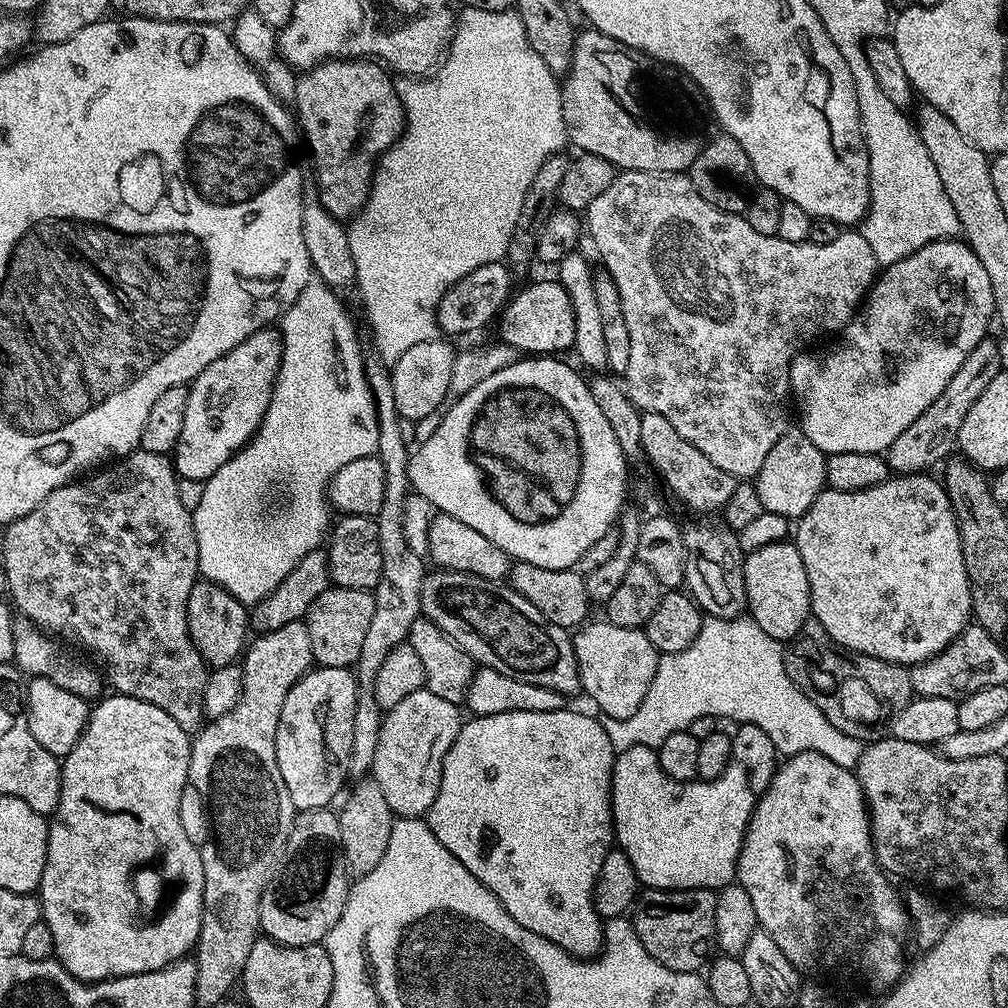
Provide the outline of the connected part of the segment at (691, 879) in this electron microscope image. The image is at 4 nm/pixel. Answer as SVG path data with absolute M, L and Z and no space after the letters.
M741 724L732 736L730 766L713 780L695 779L691 782L675 780L662 770L656 749L630 746L630 750L616 752L612 762L612 822L614 840L619 851L630 858L637 881L645 889L710 888L719 890L736 880L736 863L740 847L748 829L760 795L770 786L778 767L778 753L770 737L753 724Z

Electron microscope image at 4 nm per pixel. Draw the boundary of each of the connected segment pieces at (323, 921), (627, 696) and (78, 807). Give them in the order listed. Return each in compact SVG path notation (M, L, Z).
M315 808L309 812L297 811L288 840L278 857L278 871L274 879L265 886L260 899L261 933L276 944L285 944L291 948L321 943L334 922L342 918L349 887L350 873L348 864L344 861L339 815L328 808Z
M607 622L583 625L572 636L574 654L578 662L578 674L583 695L588 695L610 718L630 718L642 706L650 682L654 682L654 670L660 656L656 647L639 628L623 628Z
M119 694L105 695L99 701L100 705L93 707L88 714L88 724L84 727L84 733L78 738L78 742L74 746L74 750L70 750L68 756L63 757L60 766L60 797L56 803L56 811L51 813L48 820L48 845L46 846L46 866L42 870L42 882L38 889L38 899L40 902L40 910L42 913L42 921L50 928L53 934L53 950L55 959L60 961L61 966L68 971L71 976L83 980L85 982L95 982L98 980L113 980L116 976L129 976L130 974L146 974L153 972L159 968L164 968L167 964L173 964L175 960L183 960L195 949L196 939L200 937L200 927L202 926L202 918L204 917L204 871L202 870L202 858L200 857L200 849L197 841L192 841L188 837L188 832L184 829L184 820L180 817L180 803L184 800L184 787L189 787L188 767L190 766L190 754L192 753L192 740L189 733L182 730L182 726L178 726L178 722L174 722L174 718L170 718L170 714L166 714L166 710L158 710L158 706L154 706L145 700L139 700L133 696L121 696Z

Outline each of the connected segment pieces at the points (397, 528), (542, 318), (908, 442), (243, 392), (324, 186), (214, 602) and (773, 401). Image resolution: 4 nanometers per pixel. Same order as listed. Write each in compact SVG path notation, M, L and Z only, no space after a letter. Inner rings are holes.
M368 358L364 361L364 373L376 403L378 418L378 453L382 468L386 470L386 494L382 498L380 512L375 522L378 526L378 542L382 546L382 578L374 589L376 609L370 622L365 641L362 642L362 654L358 654L354 665L357 682L356 705L354 706L354 742L348 763L348 771L353 777L364 778L371 773L374 762L374 750L378 750L378 730L384 721L384 712L374 698L374 678L382 662L386 662L386 654L394 650L394 646L405 643L408 639L410 626L421 619L420 595L426 575L425 557L414 554L406 542L404 533L404 507L412 492L412 483L408 473L410 444L402 438L401 418L398 406L394 406L394 386L389 365L379 358Z
M559 279L540 280L517 291L498 317L499 339L520 354L564 354L574 342L576 311Z
M992 338L980 340L978 346L966 354L966 362L958 366L954 378L946 382L946 390L942 390L942 394L938 394L938 398L934 398L934 402L930 402L930 406L926 406L926 410L922 410L922 414L910 422L910 426L906 426L898 438L894 438L886 453L889 469L896 474L924 474L932 470L936 463L939 465L947 461L957 447L958 430L962 430L962 422L970 406L978 402L982 390L990 386L990 381L998 378L1001 367L999 346Z
M271 327L258 330L254 336L246 338L246 342L234 346L232 352L210 362L210 366L192 381L188 388L182 434L178 434L174 449L174 467L180 480L207 480L211 473L218 470L218 466L222 466L232 457L234 450L248 445L250 434L255 432L262 422L264 409L270 406L274 377L280 369L282 340L279 335L272 336L272 331Z
M333 58L301 71L296 82L294 112L317 164L318 199L341 222L351 221L363 210L371 192L374 165L404 132L397 81L388 75L389 69L372 58Z
M203 578L197 579L188 599L188 633L205 664L221 668L237 663L245 651L248 632L250 612L246 605L222 586Z
M621 171L617 175L616 180L606 186L606 190L602 190L602 194L598 194L598 198L594 198L594 202L590 202L586 209L586 232L592 235L592 240L596 243L596 252L600 255L603 271L608 272L614 278L614 284L618 286L618 294L622 302L622 314L626 314L626 327L630 333L630 366L622 373L623 379L626 381L626 391L628 397L636 403L636 407L641 413L653 412L654 414L662 414L662 418L666 418L666 422L670 422L670 426L674 426L674 430L678 430L678 434L682 434L682 438L686 438L686 442L690 442L690 446L698 446L698 450L702 450L702 454L706 454L706 458L710 458L710 462L714 462L714 466L718 466L718 470L726 470L726 474L737 478L752 478L762 466L762 462L766 462L766 454L770 454L770 450L774 450L774 442L778 442L778 438L782 438L782 434L787 432L790 427L788 421L788 408L790 412L790 389L788 386L788 375L790 374L790 362L796 356L796 353L807 349L815 342L819 336L824 336L827 332L833 334L839 333L846 327L856 315L858 305L867 297L869 288L876 282L878 275L878 265L874 258L874 250L870 250L863 231L860 230L844 230L841 231L840 237L834 242L828 243L827 246L818 246L817 244L809 244L807 242L799 244L798 242L786 242L781 236L767 236L766 234L758 234L758 230L754 230L754 226L750 226L750 222L746 222L743 215L734 212L723 212L718 210L718 206L714 206L710 202L706 202L706 198L702 198L702 194L698 194L698 190L692 185L691 179L687 175L678 172L625 172Z

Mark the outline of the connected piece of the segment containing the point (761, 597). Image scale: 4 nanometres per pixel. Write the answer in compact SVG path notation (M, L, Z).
M795 543L771 544L762 546L762 550L747 553L744 557L744 585L750 619L758 622L758 626L762 626L770 638L790 641L809 620L812 610L810 582L806 578L802 554L798 554Z

